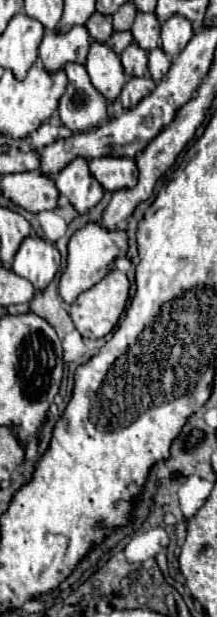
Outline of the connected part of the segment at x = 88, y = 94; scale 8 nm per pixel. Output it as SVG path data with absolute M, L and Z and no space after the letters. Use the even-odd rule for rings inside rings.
M68 63L64 67L66 75L68 75L68 89L62 97L62 105L58 105L58 113L60 113L60 121L64 127L68 127L70 131L74 133L82 133L82 131L90 131L90 129L96 129L100 123L106 121L106 99L92 87L90 79L88 79L88 73L82 65L78 63ZM74 103L76 107L70 109L68 105Z

